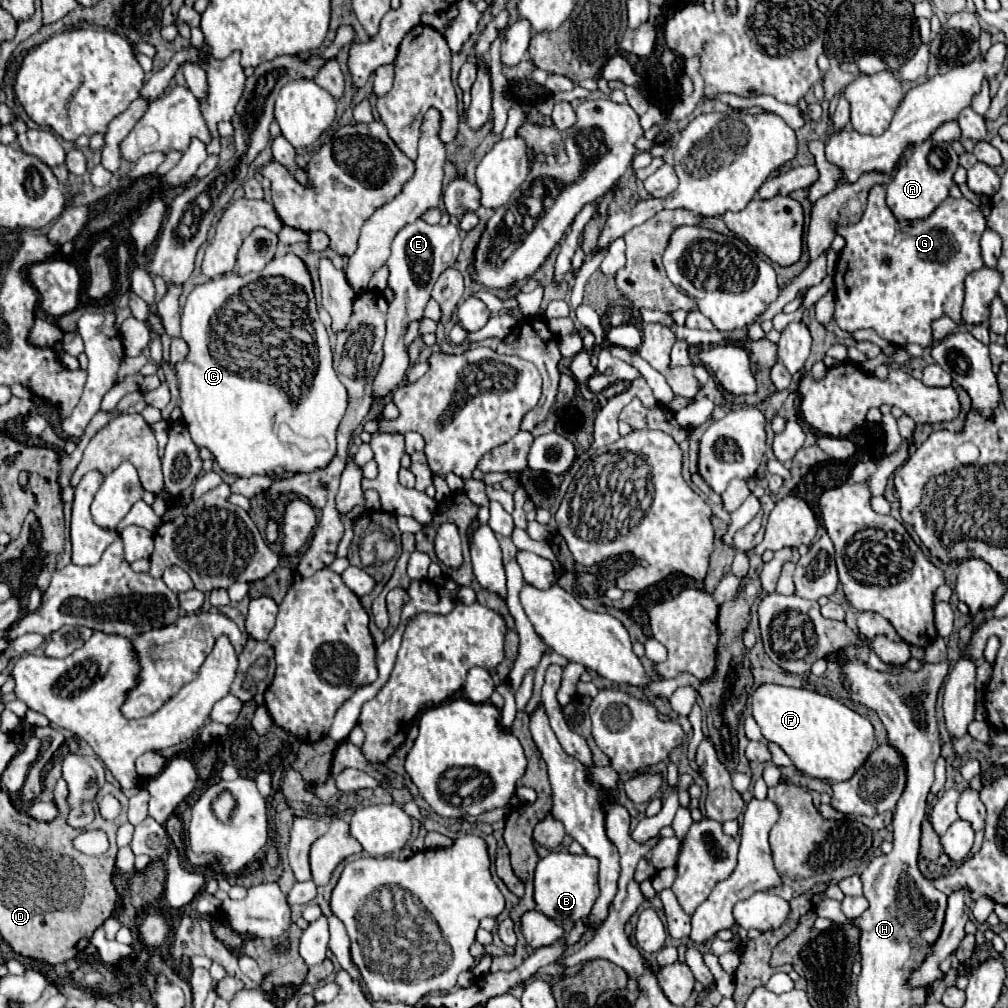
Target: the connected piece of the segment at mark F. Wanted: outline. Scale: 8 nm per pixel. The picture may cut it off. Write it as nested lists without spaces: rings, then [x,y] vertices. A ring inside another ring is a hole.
[[[760,684],[752,694],[752,716],[762,736],[778,744],[792,758],[796,768],[812,778],[830,778],[834,782],[848,780],[874,748],[874,728],[870,720],[814,690]]]

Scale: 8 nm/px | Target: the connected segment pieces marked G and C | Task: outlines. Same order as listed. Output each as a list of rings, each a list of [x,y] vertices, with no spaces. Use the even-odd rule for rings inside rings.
[[[876,184],[870,192],[868,192],[868,206],[866,206],[866,212],[864,216],[860,218],[860,222],[856,224],[850,224],[850,226],[836,226],[836,234],[842,236],[846,240],[846,246],[840,250],[840,256],[838,256],[838,262],[836,262],[836,272],[834,272],[834,294],[836,294],[836,312],[834,312],[834,320],[838,322],[838,326],[846,332],[854,332],[854,330],[860,330],[860,328],[872,328],[878,332],[878,336],[882,336],[884,340],[888,340],[890,344],[894,346],[906,346],[910,342],[916,342],[920,346],[930,346],[932,344],[932,320],[940,318],[942,314],[950,316],[956,324],[962,324],[962,316],[960,316],[960,310],[962,310],[962,300],[964,300],[964,278],[966,274],[974,272],[974,270],[980,270],[984,264],[982,264],[982,256],[980,256],[980,236],[982,232],[986,230],[986,220],[984,216],[976,210],[974,204],[970,204],[966,198],[952,198],[948,196],[928,218],[922,218],[922,220],[898,220],[892,210],[886,206],[886,188],[882,184]]]
[[[284,254],[274,258],[264,270],[260,272],[250,272],[246,276],[224,276],[224,278],[214,278],[208,284],[196,286],[184,308],[182,308],[182,338],[188,344],[190,352],[188,356],[176,364],[176,376],[180,382],[180,396],[182,396],[182,412],[184,412],[184,422],[190,430],[190,436],[194,440],[196,446],[206,446],[214,460],[218,462],[218,466],[222,468],[222,472],[232,474],[232,476],[254,476],[254,474],[262,474],[262,476],[276,476],[276,474],[284,474],[284,472],[314,472],[314,470],[322,470],[326,468],[334,454],[336,454],[336,430],[338,424],[342,422],[346,408],[348,408],[348,390],[340,384],[340,380],[336,378],[336,372],[332,368],[332,350],[330,350],[330,338],[326,328],[322,326],[322,322],[318,320],[318,312],[316,312],[316,300],[314,300],[314,292],[312,292],[312,280],[308,276],[306,266],[302,264],[302,260],[294,254]],[[240,374],[288,374],[288,384],[290,384],[290,376],[298,376],[298,394],[284,390],[282,386],[274,386],[268,384],[264,380],[258,378],[242,378]]]

